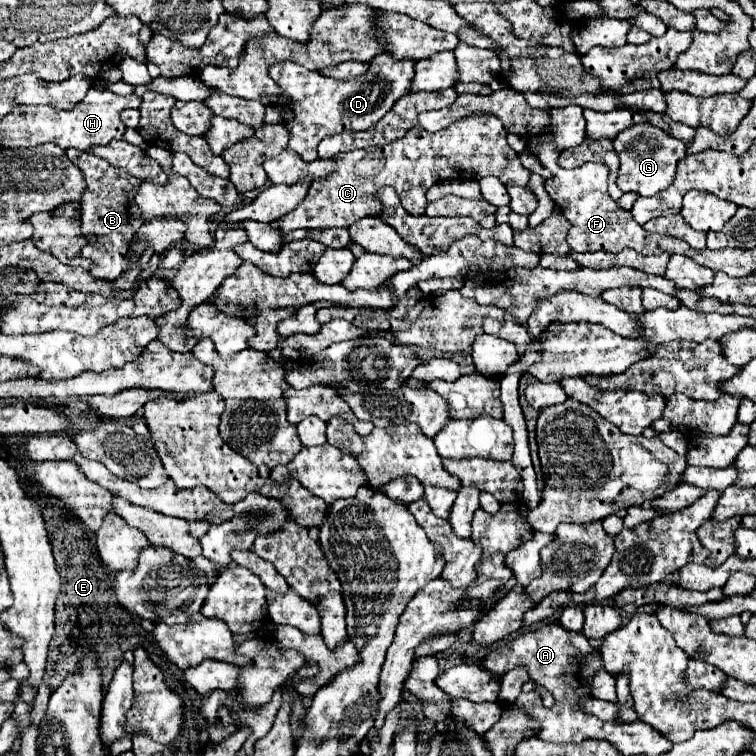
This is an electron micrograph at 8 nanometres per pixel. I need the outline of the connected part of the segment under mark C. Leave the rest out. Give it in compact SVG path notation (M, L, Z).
M472 114L434 134L414 126L404 138L390 142L384 148L372 146L352 150L336 156L334 162L336 172L324 180L312 182L306 198L290 214L278 220L284 234L296 228L348 228L364 216L380 216L382 206L380 200L376 200L376 192L384 186L396 190L408 214L420 216L428 206L426 190L440 180L496 176L506 186L526 186L530 180L530 172L520 164L518 154L506 142L502 122L496 116L486 114Z

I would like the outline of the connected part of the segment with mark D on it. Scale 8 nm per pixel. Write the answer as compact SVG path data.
M378 54L370 60L366 74L350 80L336 80L294 62L278 62L270 68L270 76L282 88L282 96L276 108L282 114L282 122L290 128L288 148L294 150L304 162L316 160L318 144L332 134L346 130L368 130L394 106L398 98L410 92L414 78L414 60L396 60L388 54Z

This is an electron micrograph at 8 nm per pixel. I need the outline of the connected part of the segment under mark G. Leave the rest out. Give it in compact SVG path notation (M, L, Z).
M642 122L614 138L614 150L620 158L620 172L618 172L618 188L622 192L638 192L640 196L654 196L666 190L674 182L676 164L686 156L684 144L670 134L662 132L660 128Z

